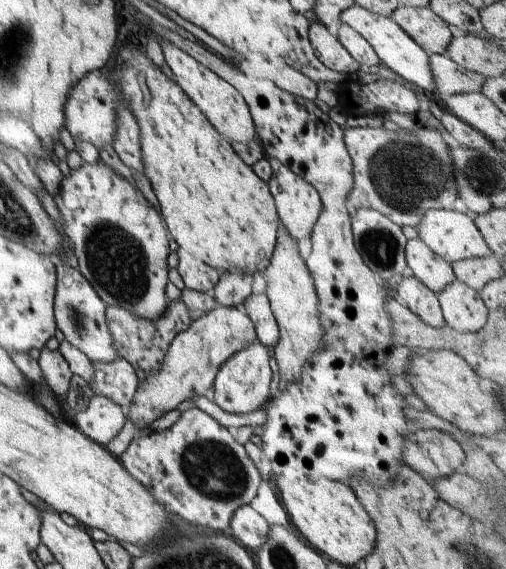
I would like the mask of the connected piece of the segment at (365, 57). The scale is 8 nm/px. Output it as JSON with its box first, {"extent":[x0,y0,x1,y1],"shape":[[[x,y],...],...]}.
{"extent":[337,23,380,71],"shape":[[[341,23],[337,38],[363,69],[374,71],[380,66],[379,57],[372,46],[349,25]]]}

